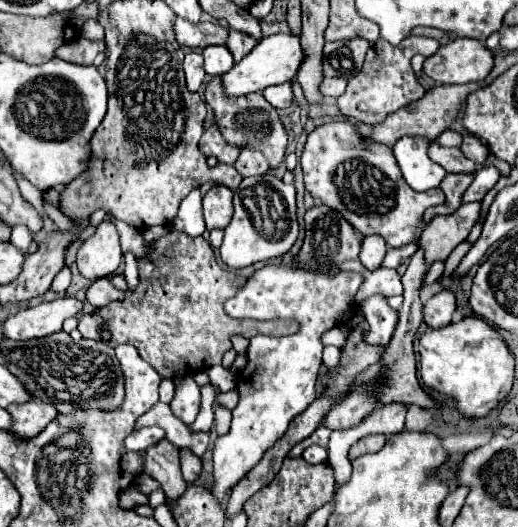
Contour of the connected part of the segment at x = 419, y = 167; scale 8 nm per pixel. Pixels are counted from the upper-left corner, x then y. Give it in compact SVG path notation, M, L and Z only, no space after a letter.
M404 136L394 144L394 156L410 188L422 192L438 188L446 170L428 158L430 140L422 136Z

